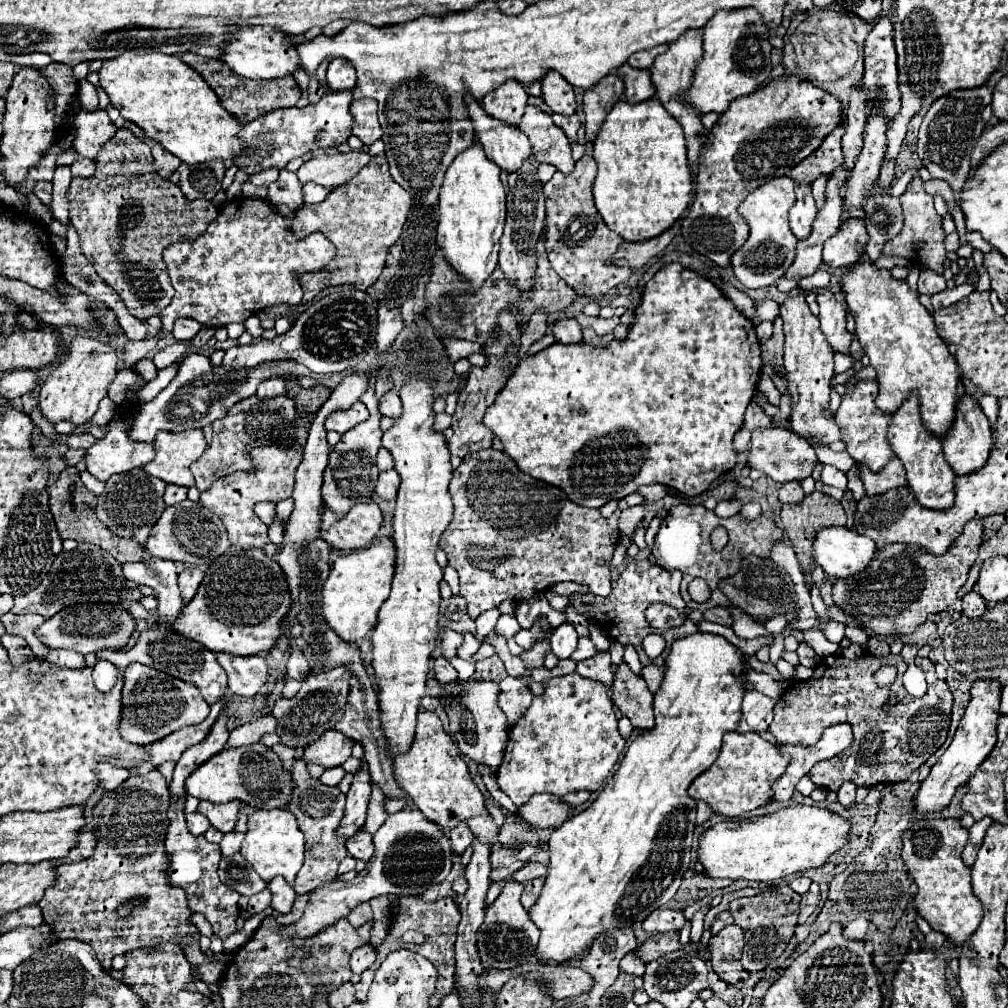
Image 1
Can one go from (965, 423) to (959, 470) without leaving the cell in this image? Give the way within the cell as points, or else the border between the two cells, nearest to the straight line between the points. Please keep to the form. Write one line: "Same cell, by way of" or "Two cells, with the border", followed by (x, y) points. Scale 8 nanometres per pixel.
Same cell, by way of (970, 447)

